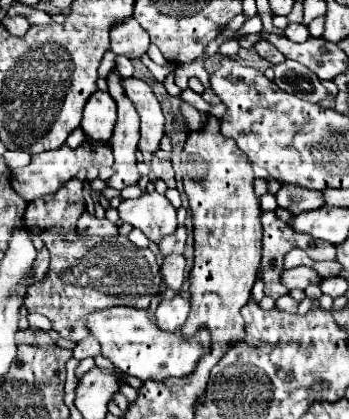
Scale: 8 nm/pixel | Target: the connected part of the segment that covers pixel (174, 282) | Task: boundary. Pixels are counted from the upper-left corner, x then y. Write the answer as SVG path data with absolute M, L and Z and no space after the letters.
M169 255L161 265L163 281L169 289L177 291L185 281L185 257L183 255Z

